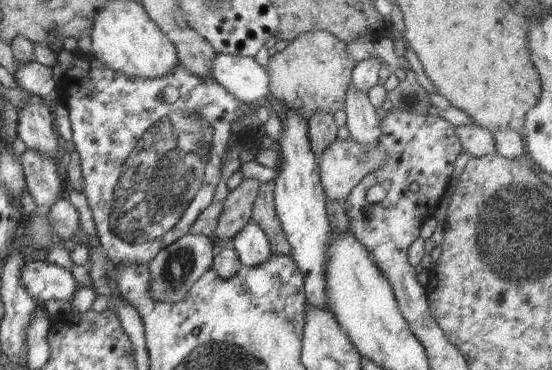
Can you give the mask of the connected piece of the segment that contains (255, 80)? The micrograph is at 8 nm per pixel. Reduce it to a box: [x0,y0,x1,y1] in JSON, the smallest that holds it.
[210,53,269,105]

